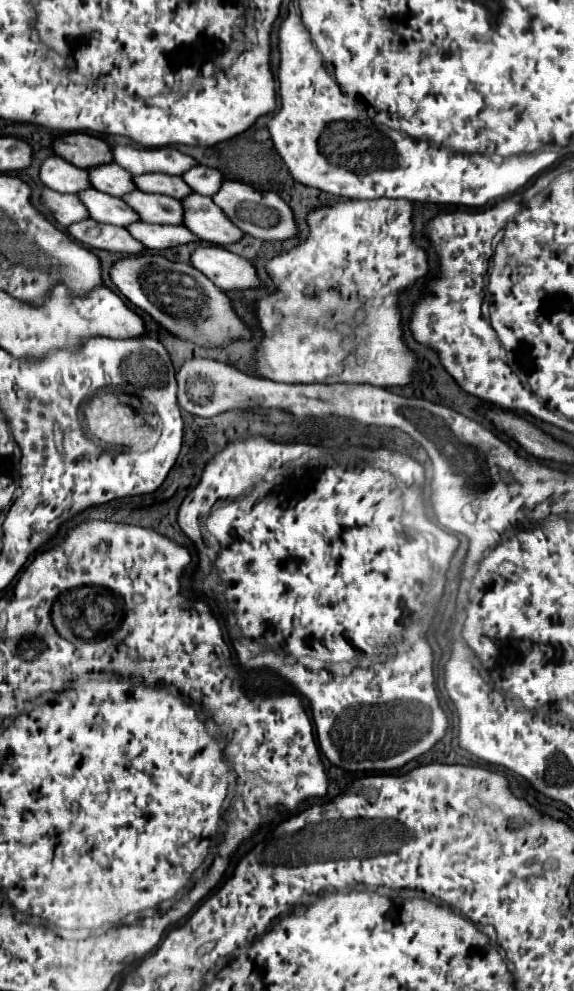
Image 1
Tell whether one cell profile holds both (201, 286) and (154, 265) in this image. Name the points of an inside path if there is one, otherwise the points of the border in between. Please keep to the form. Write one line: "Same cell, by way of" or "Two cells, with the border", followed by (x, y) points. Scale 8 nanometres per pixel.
Same cell, by way of (201, 282), (190, 271)

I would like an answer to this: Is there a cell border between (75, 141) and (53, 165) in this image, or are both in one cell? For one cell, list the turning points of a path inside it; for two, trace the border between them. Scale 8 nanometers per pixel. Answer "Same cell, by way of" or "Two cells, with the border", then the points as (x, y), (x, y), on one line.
Two cells, with the border (53, 153), (57, 154), (58, 156), (61, 156), (62, 158), (64, 158), (64, 160), (71, 162), (74, 166), (78, 166), (78, 168), (87, 169)

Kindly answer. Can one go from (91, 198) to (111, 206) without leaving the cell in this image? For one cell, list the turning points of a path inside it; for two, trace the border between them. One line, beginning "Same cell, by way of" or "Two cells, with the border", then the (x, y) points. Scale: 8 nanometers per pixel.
Same cell, by way of (101, 200)

